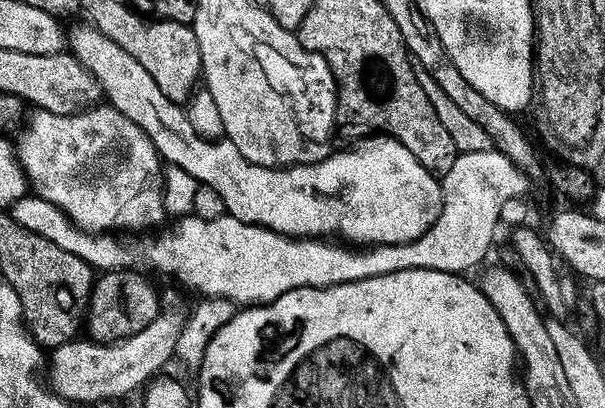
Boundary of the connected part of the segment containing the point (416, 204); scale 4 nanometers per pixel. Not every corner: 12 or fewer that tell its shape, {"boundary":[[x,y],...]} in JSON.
{"boundary":[[91,24],[66,46],[107,105],[225,211],[289,238],[409,242],[444,207],[386,134],[321,162],[211,142]]}

